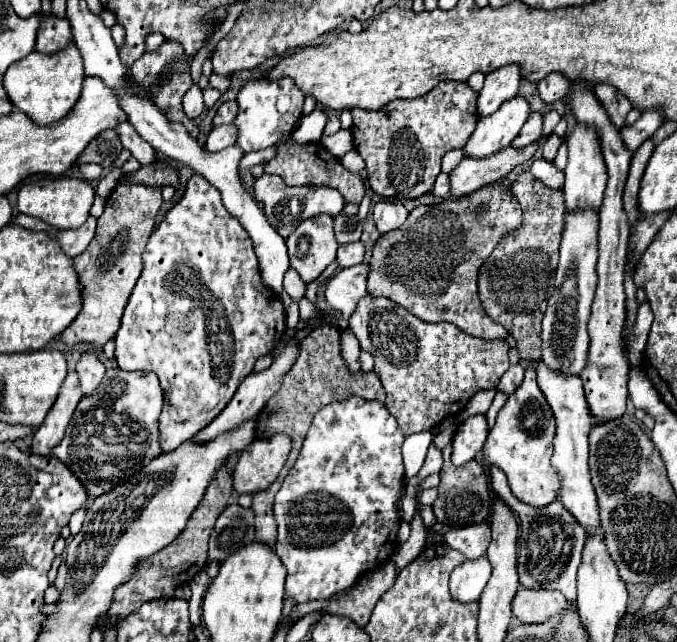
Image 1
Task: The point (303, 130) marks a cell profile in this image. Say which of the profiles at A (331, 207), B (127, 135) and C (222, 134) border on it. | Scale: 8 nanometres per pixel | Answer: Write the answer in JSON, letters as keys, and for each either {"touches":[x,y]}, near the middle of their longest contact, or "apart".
{"A":"apart","B":"apart","C":"apart"}

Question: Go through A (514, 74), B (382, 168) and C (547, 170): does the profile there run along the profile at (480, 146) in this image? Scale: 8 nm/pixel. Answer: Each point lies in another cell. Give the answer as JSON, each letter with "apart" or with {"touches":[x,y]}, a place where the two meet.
{"A":{"touches":[498,108]},"B":{"touches":[471,133]},"C":"apart"}

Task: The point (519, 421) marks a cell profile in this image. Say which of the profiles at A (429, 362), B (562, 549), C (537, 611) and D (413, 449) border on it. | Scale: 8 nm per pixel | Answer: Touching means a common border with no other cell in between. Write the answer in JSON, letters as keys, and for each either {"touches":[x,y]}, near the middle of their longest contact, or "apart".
{"A":"apart","B":{"touches":[533,505]},"C":"apart","D":"apart"}

